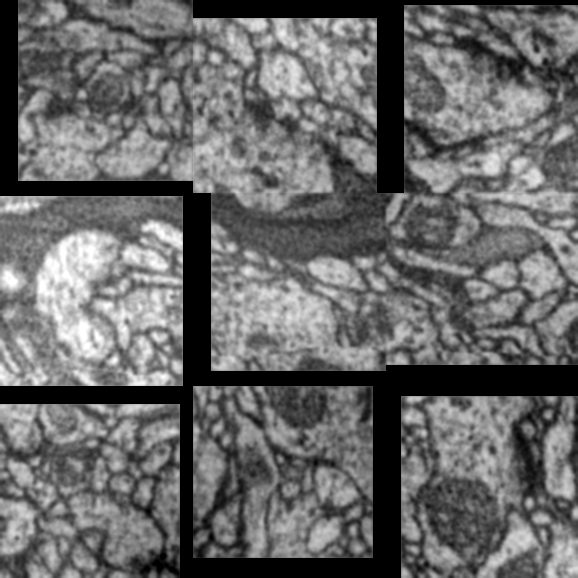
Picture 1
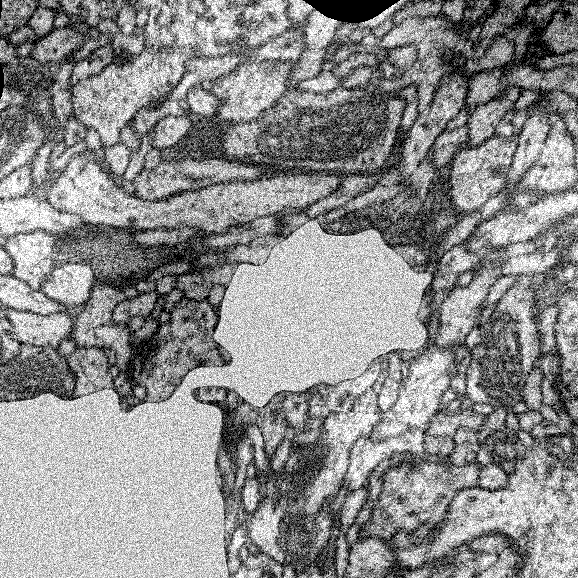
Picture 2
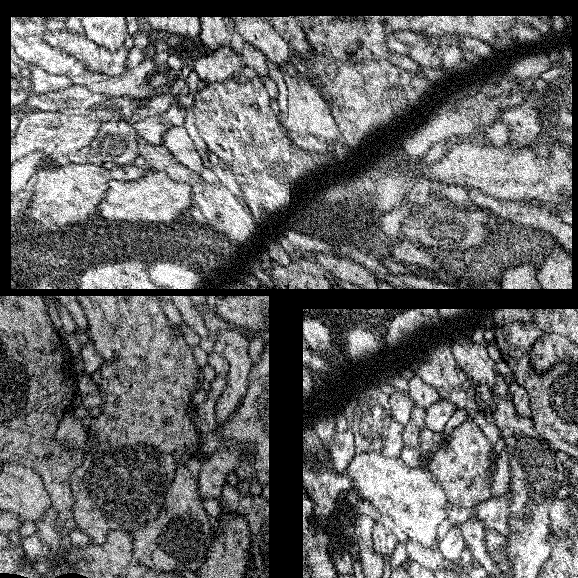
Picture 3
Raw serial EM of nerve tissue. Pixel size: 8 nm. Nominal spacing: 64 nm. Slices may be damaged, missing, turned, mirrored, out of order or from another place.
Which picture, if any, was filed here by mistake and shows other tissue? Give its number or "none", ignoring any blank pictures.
none

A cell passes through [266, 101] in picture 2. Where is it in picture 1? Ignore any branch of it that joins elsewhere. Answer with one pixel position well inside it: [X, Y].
[284, 74]

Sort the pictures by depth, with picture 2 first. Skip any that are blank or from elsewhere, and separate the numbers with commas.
2, 3, 1

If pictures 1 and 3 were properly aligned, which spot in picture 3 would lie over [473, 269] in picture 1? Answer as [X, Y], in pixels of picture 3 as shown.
[493, 277]

